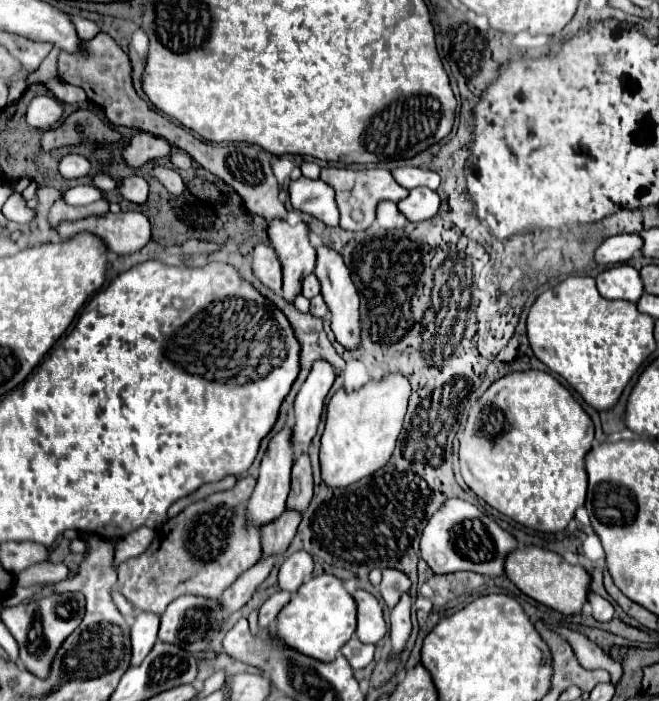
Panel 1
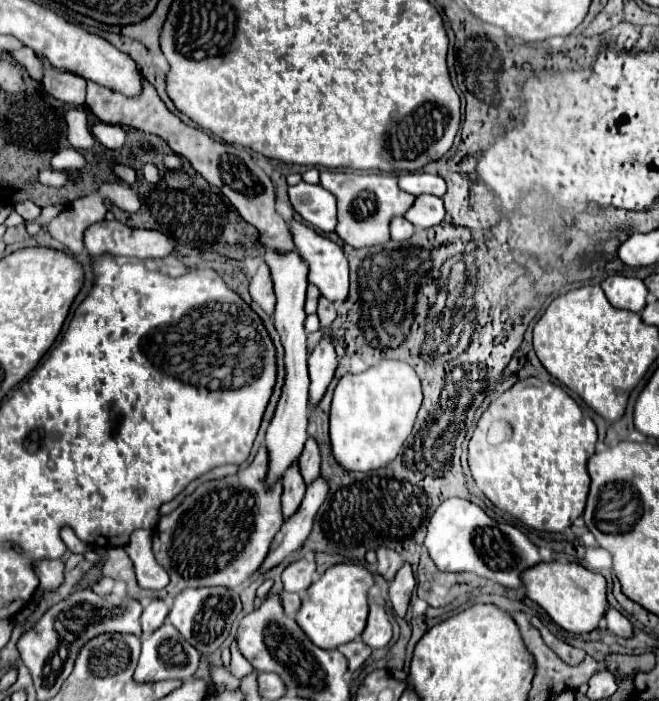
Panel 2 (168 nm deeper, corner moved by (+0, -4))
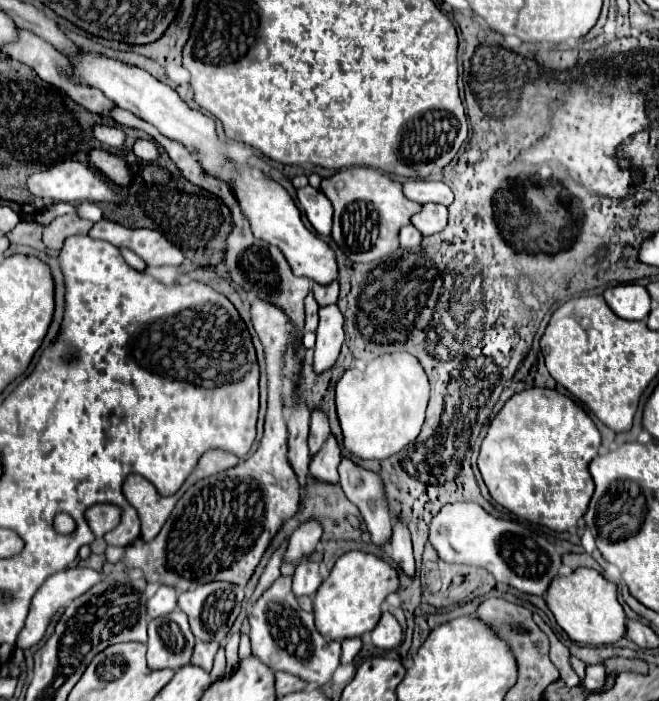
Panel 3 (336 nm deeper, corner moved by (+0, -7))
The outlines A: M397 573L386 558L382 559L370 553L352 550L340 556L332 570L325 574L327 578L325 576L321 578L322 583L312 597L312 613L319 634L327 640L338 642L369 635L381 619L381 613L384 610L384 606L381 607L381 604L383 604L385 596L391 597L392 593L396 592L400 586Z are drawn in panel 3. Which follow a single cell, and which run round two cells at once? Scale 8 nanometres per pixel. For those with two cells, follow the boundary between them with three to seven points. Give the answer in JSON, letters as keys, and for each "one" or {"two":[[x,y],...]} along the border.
{"A":"one"}

